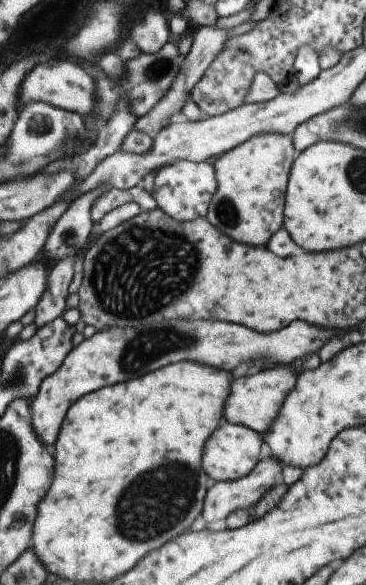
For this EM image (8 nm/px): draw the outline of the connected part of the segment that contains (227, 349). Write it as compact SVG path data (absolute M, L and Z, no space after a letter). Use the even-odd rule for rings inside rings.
M162 321L146 327L111 327L101 329L84 340L64 356L54 374L48 375L40 384L35 397L30 399L29 411L32 428L50 453L54 453L54 439L64 419L66 409L84 393L112 385L116 381L128 381L144 375L152 369L174 361L198 361L216 369L232 369L244 361L261 362L265 366L290 366L304 361L308 353L317 353L332 338L347 338L348 328L319 328L305 321L294 321L276 333L254 333L236 323L224 321ZM142 329L142 331L140 331ZM118 357L118 367L116 367Z

